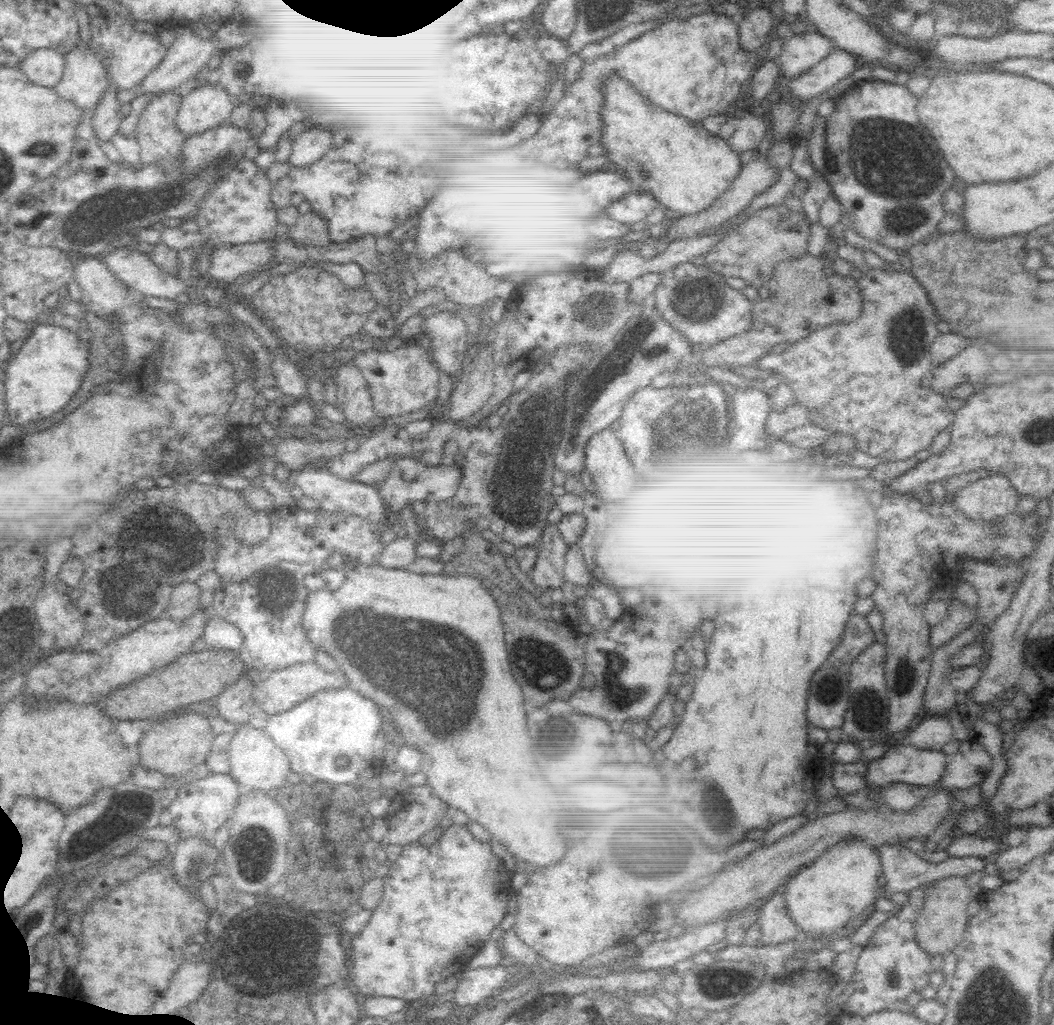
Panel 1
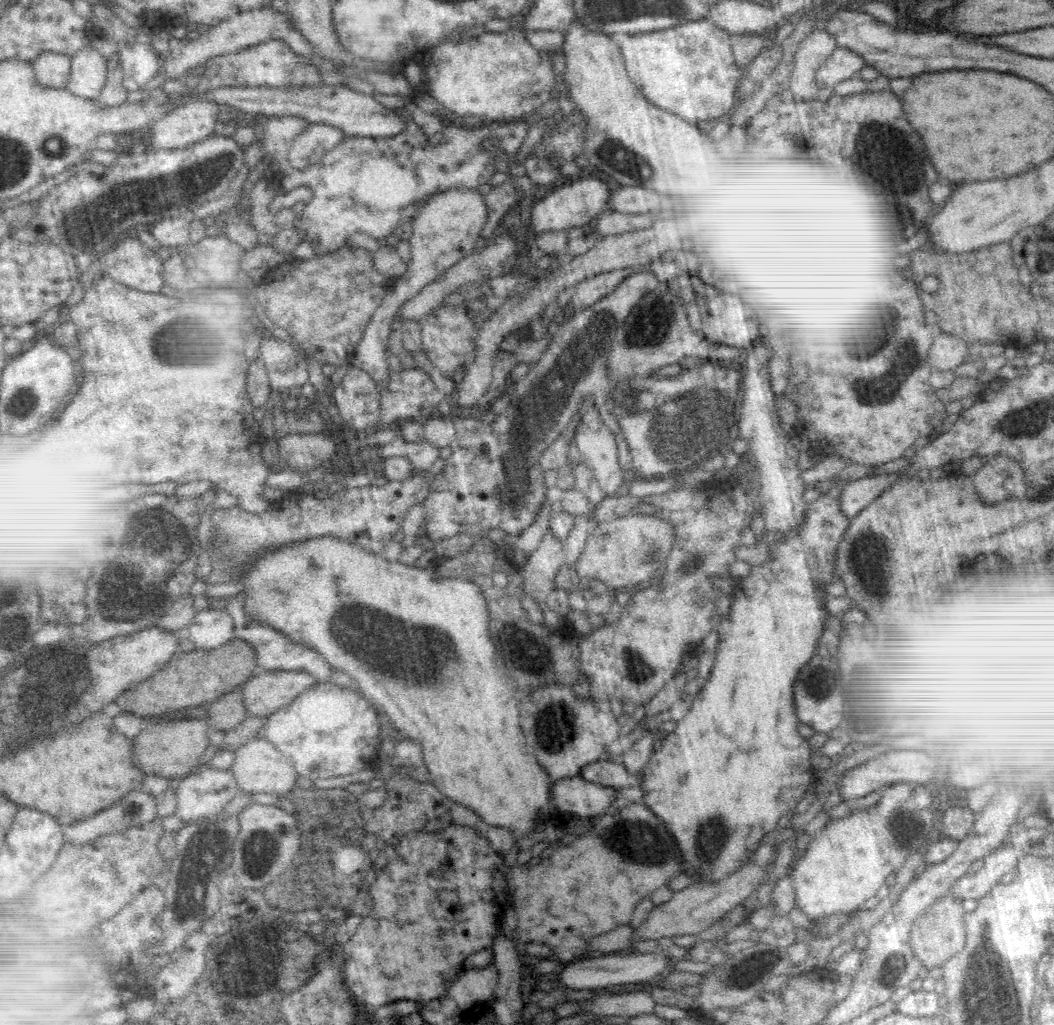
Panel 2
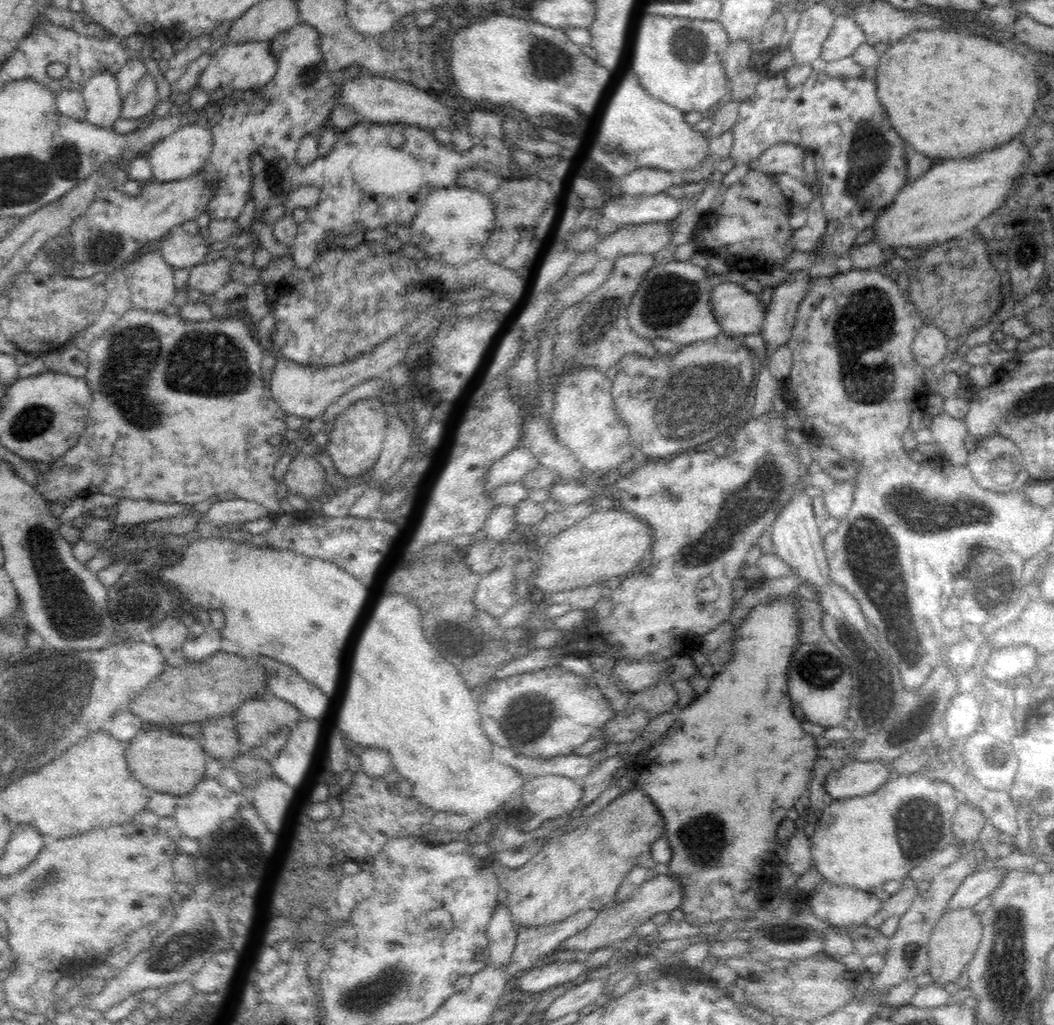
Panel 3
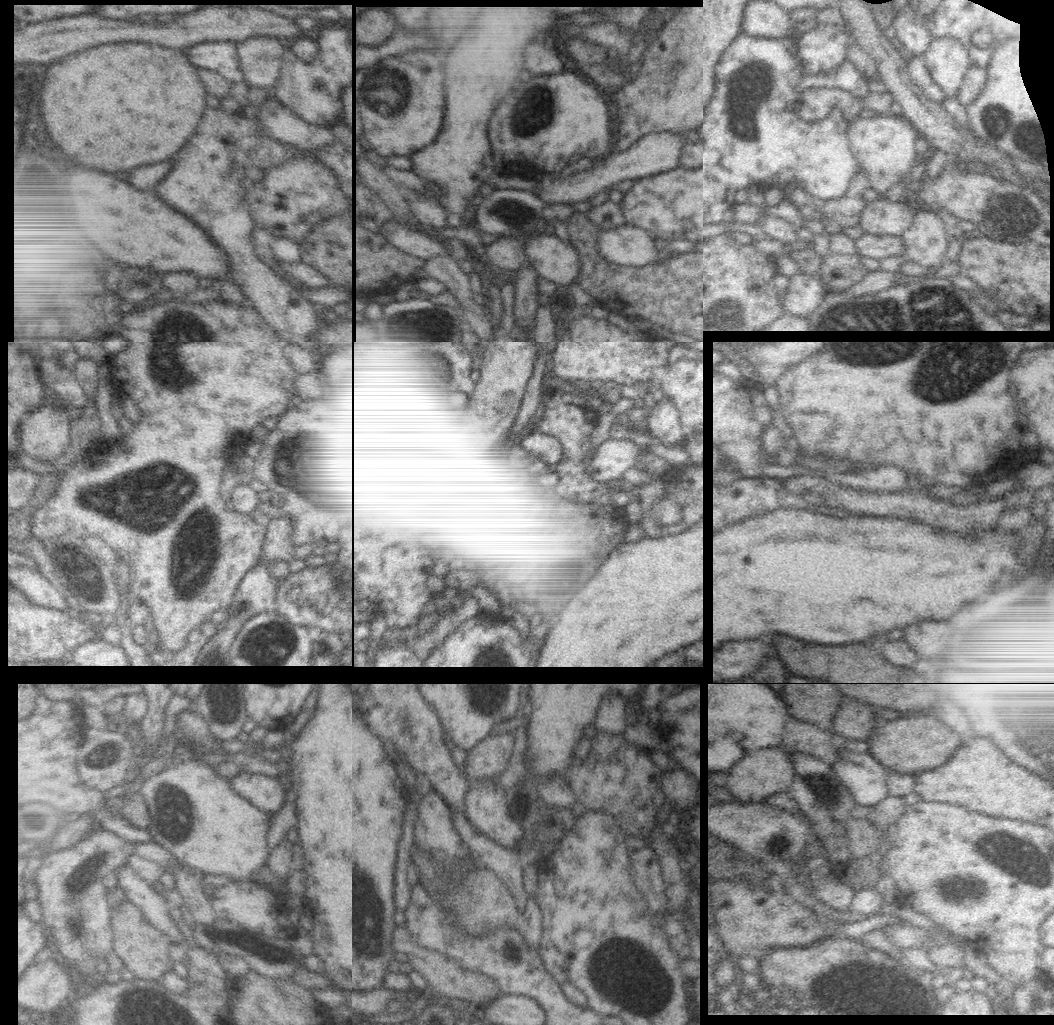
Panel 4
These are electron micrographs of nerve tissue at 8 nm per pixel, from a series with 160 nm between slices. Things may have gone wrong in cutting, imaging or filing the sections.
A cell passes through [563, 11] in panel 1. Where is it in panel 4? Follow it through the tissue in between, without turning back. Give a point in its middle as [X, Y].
[539, 60]

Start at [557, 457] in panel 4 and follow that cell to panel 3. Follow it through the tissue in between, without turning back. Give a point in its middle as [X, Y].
[512, 469]

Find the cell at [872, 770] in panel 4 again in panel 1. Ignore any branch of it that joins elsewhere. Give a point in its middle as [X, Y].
[200, 808]

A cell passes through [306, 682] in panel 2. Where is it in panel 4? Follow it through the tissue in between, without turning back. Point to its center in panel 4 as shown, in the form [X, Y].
[814, 699]

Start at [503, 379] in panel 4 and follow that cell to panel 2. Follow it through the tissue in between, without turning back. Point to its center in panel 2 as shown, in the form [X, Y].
[595, 443]

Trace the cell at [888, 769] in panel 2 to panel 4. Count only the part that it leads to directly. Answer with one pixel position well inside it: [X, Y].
[268, 793]

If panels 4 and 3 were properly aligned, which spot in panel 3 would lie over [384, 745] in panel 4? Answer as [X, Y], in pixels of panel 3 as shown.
[663, 738]

